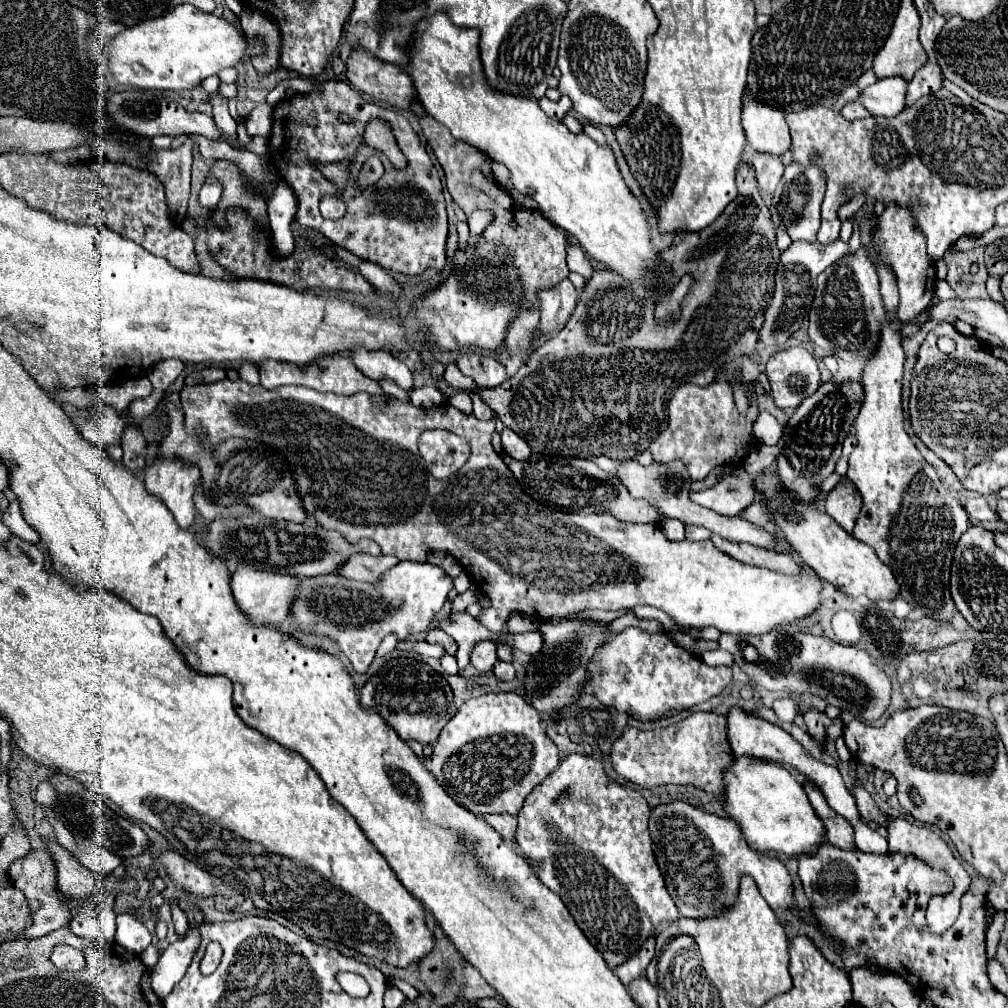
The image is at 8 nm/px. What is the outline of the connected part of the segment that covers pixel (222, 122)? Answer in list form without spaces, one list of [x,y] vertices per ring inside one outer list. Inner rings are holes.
[[[212,94],[212,100],[210,100],[214,112],[212,112],[212,118],[216,122],[216,126],[224,132],[224,134],[234,134],[236,132],[236,120],[230,116],[228,112],[228,100],[222,98],[220,94]]]

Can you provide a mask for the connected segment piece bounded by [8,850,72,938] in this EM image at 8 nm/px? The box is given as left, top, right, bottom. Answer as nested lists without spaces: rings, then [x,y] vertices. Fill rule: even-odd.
[[[30,850],[24,858],[16,858],[10,868],[8,868],[8,876],[10,882],[20,888],[28,902],[30,902],[30,910],[32,910],[32,926],[24,930],[26,938],[38,938],[44,934],[50,934],[58,928],[64,928],[70,924],[72,920],[72,910],[68,908],[68,904],[64,904],[64,900],[60,896],[56,896],[56,862],[52,858],[50,852],[46,850]]]

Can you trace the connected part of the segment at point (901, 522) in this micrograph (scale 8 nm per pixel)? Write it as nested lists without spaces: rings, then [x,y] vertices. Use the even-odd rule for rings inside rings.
[[[880,262],[878,268],[880,278],[880,296],[886,312],[886,320],[880,322],[880,340],[878,346],[872,352],[872,358],[866,360],[864,372],[860,378],[864,398],[860,404],[860,412],[854,420],[856,428],[856,448],[848,458],[848,480],[856,484],[856,488],[862,494],[864,506],[860,512],[860,518],[856,522],[856,528],[852,536],[868,546],[872,546],[882,562],[886,562],[898,584],[900,584],[900,598],[904,598],[914,608],[922,608],[928,616],[936,616],[936,620],[950,622],[950,616],[956,612],[956,606],[952,602],[952,596],[948,592],[950,588],[950,564],[952,564],[952,552],[960,536],[968,528],[968,512],[964,506],[950,494],[950,490],[938,480],[936,470],[924,462],[908,434],[904,432],[904,418],[902,418],[902,366],[904,366],[904,350],[902,350],[902,322],[896,316],[898,310],[898,286],[896,276],[892,268],[886,262]]]

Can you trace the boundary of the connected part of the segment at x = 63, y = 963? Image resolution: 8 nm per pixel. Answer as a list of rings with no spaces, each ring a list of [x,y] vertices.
[[[66,946],[64,948],[54,948],[54,958],[52,962],[56,964],[56,968],[60,970],[70,970],[70,972],[76,972],[80,968],[84,968],[84,954],[72,946]]]

